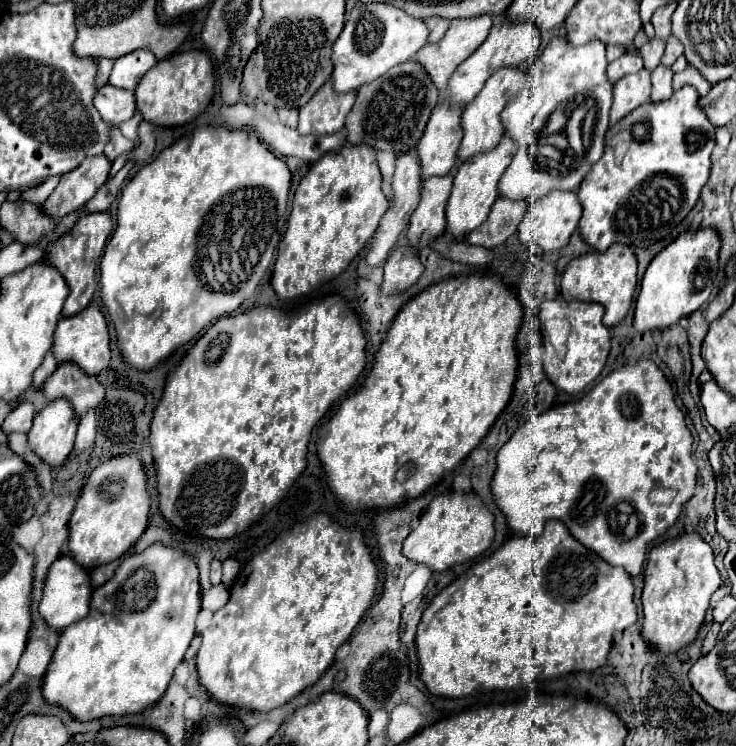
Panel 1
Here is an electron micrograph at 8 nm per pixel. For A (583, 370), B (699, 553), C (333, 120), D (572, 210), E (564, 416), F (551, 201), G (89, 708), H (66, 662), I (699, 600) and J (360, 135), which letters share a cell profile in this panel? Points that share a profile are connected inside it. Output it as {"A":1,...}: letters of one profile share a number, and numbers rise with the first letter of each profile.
{"A":1,"B":2,"C":3,"D":4,"E":5,"F":4,"G":6,"H":6,"I":2,"J":7}

